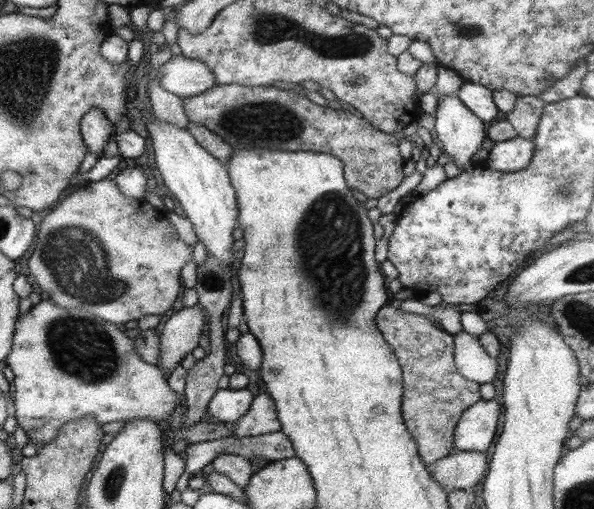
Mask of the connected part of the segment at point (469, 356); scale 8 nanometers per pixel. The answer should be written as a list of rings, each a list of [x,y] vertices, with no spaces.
[[[462,331],[453,334],[453,341],[458,372],[480,385],[491,383],[498,372],[498,363],[484,350],[479,338]]]

